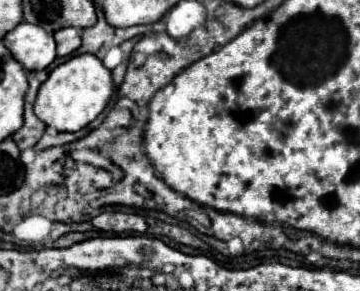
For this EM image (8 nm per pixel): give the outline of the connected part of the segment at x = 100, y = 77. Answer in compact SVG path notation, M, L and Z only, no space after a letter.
M90 53L76 55L66 63L58 65L40 85L34 103L34 113L40 121L58 131L80 131L104 111L112 93L112 73L102 65L102 61Z

